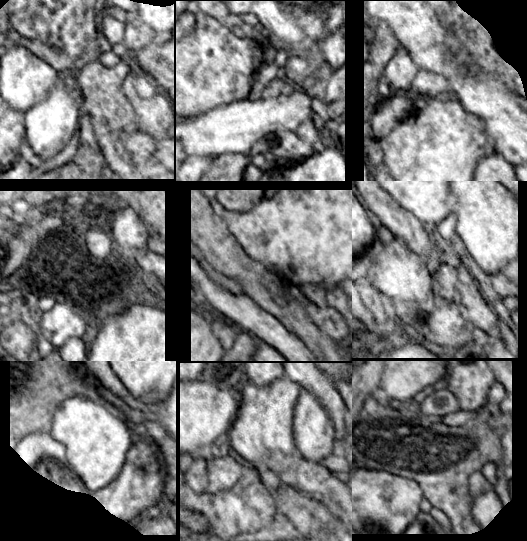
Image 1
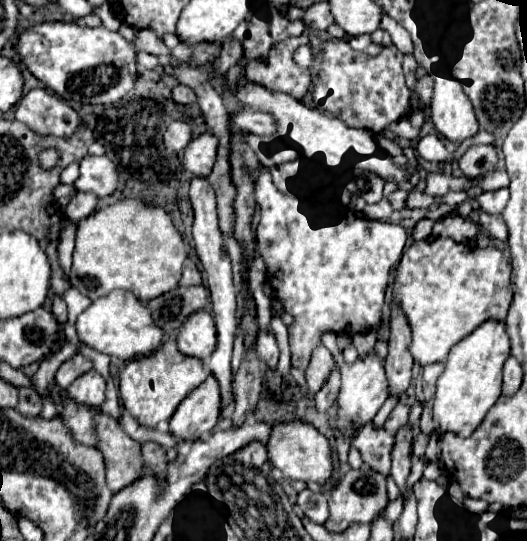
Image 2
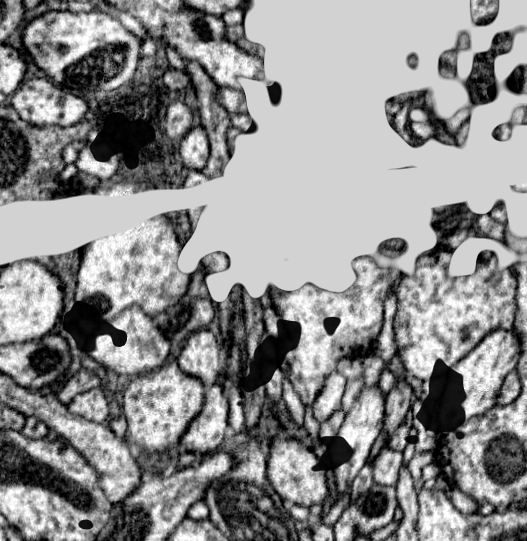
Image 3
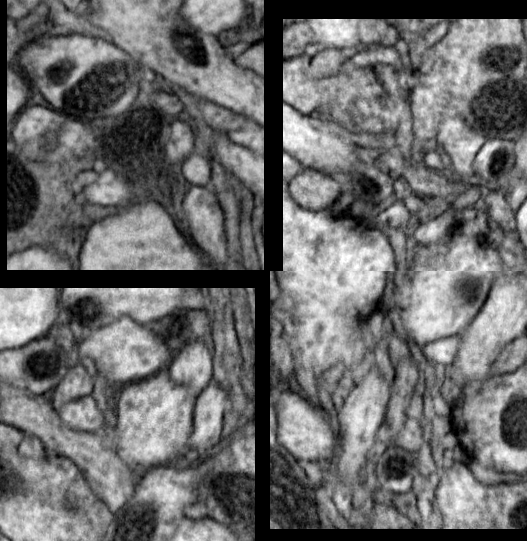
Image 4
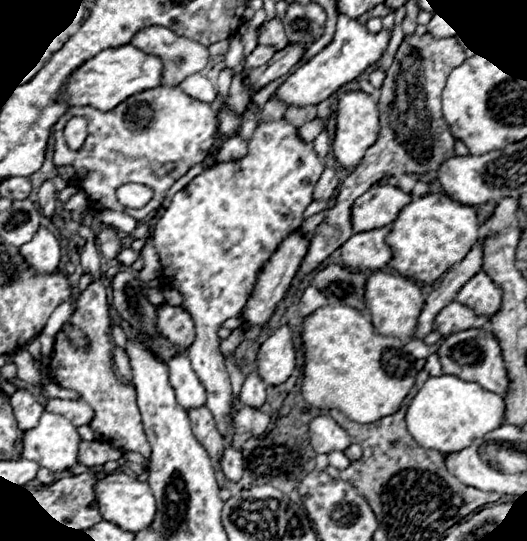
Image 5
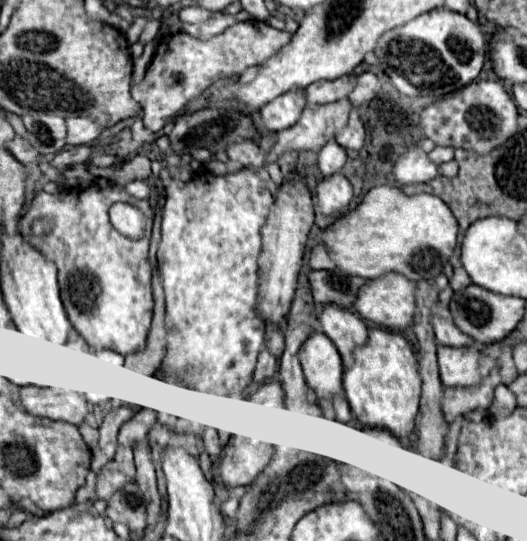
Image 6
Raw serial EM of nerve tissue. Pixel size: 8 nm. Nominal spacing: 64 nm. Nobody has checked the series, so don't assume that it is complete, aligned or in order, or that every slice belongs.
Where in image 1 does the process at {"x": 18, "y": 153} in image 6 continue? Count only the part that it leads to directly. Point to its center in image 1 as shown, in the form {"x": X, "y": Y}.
{"x": 402, "y": 70}

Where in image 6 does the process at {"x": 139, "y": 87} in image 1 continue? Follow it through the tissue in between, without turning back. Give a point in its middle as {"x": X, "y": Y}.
{"x": 194, "y": 15}

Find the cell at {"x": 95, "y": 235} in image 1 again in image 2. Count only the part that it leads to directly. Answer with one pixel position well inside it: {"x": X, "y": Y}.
{"x": 178, "y": 136}

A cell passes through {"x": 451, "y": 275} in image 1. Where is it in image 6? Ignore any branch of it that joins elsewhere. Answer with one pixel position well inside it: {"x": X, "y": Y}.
{"x": 123, "y": 458}

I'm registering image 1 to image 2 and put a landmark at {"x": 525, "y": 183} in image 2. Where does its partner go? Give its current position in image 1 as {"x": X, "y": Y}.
{"x": 410, "y": 30}

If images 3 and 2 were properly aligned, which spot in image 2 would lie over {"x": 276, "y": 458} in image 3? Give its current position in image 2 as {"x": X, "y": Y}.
{"x": 271, "y": 433}

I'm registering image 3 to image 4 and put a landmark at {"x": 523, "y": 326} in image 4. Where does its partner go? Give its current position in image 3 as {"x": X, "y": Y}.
{"x": 514, "y": 369}

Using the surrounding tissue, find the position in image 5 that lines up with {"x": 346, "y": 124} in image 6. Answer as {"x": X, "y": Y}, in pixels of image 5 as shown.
{"x": 243, "y": 426}

